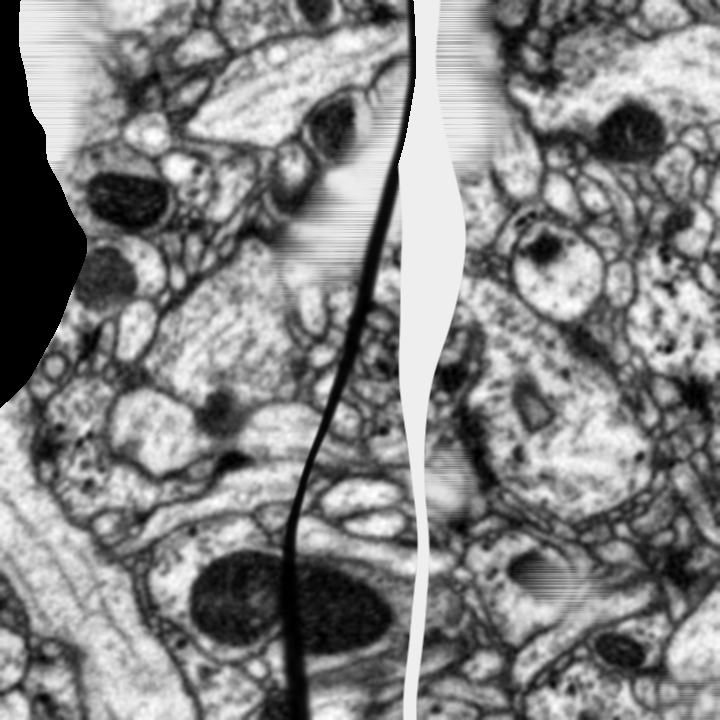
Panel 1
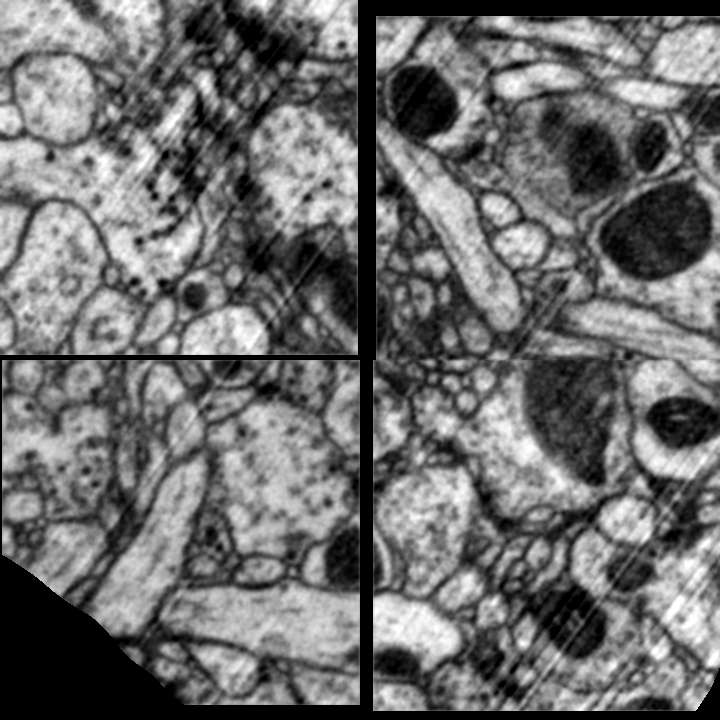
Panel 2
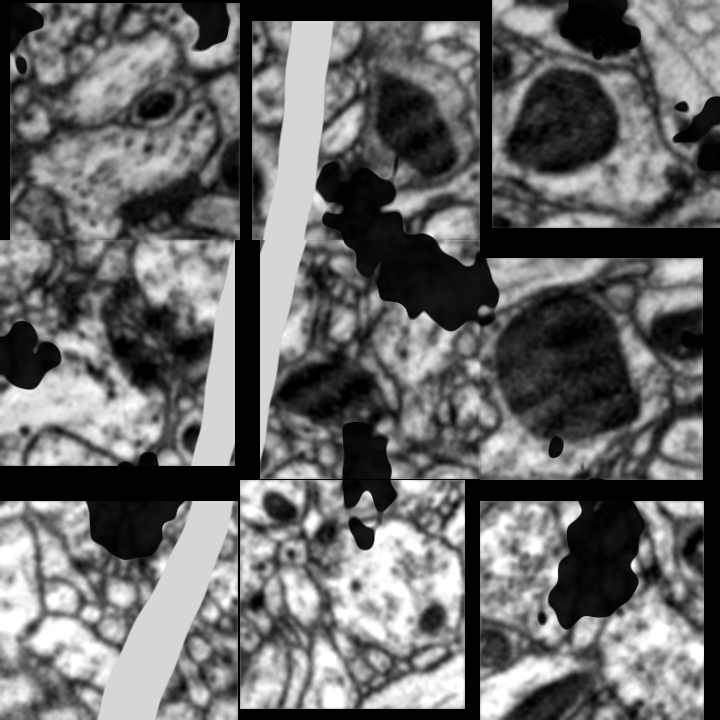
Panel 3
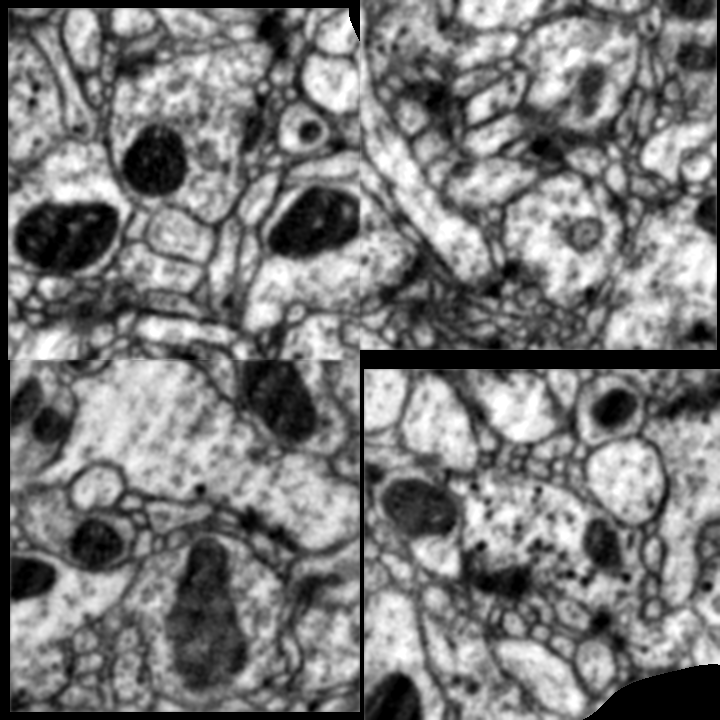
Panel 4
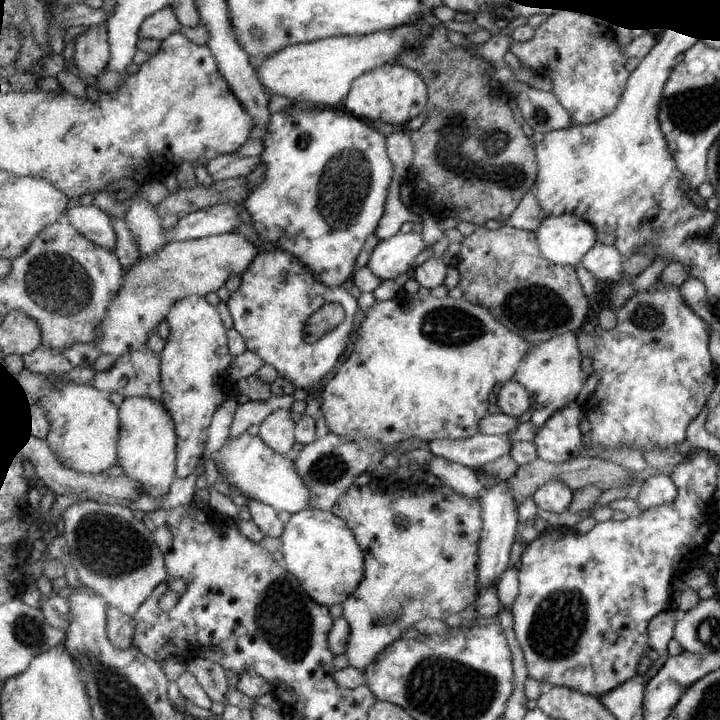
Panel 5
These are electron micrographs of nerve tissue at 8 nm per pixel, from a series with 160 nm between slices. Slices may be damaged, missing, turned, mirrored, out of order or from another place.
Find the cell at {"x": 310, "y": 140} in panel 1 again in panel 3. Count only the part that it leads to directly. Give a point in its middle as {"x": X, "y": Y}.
{"x": 489, "y": 647}

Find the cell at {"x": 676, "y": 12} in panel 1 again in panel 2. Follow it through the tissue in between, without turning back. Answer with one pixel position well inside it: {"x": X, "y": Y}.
{"x": 19, "y": 507}

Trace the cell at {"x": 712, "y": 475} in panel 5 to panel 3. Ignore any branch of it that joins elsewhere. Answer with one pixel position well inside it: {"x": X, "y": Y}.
{"x": 515, "y": 570}

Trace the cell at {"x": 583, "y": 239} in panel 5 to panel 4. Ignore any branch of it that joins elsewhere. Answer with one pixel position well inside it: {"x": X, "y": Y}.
{"x": 99, "y": 489}

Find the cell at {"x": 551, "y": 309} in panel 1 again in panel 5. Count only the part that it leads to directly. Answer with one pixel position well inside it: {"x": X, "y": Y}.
{"x": 322, "y": 549}

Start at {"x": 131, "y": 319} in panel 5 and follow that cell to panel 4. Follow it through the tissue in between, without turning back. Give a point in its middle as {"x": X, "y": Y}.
{"x": 495, "y": 182}

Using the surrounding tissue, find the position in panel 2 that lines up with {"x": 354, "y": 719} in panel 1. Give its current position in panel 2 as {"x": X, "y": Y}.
{"x": 617, "y": 47}

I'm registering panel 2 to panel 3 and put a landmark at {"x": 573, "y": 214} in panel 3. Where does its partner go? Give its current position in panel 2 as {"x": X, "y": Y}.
{"x": 621, "y": 300}

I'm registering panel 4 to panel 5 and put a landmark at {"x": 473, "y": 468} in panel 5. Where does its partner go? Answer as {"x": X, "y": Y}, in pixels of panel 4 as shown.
{"x": 51, "y": 12}

